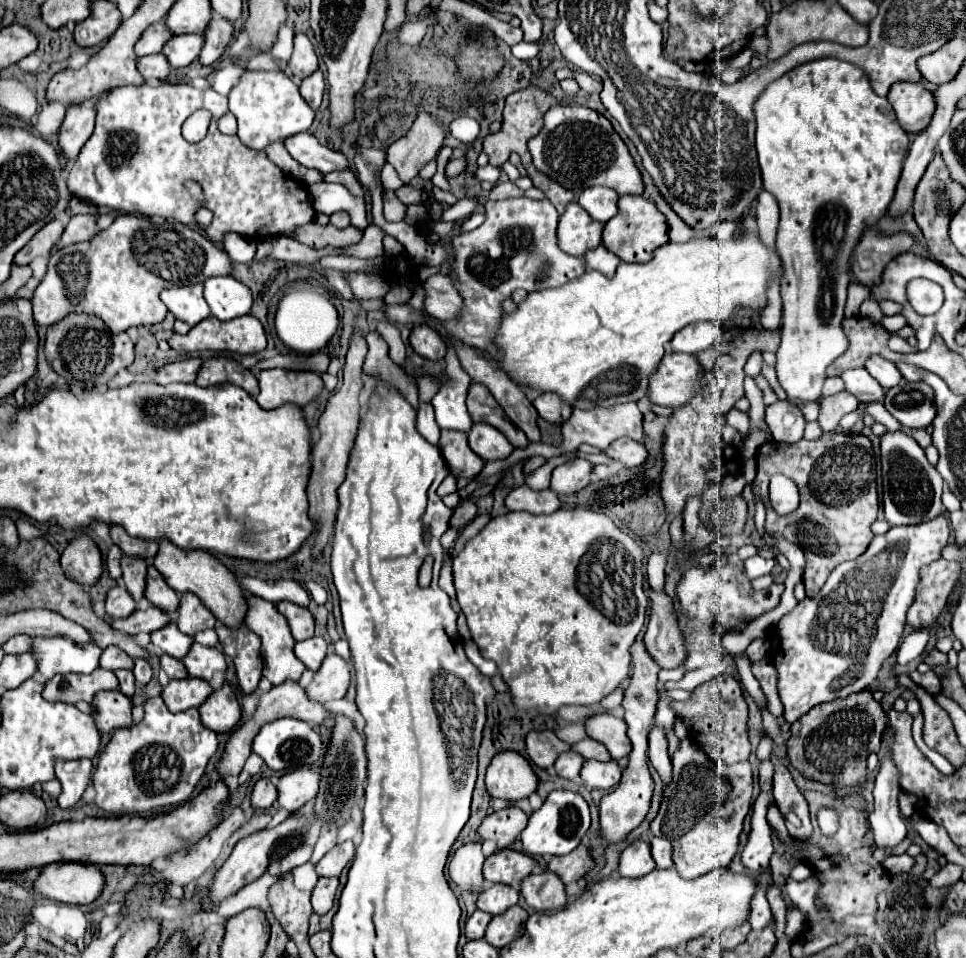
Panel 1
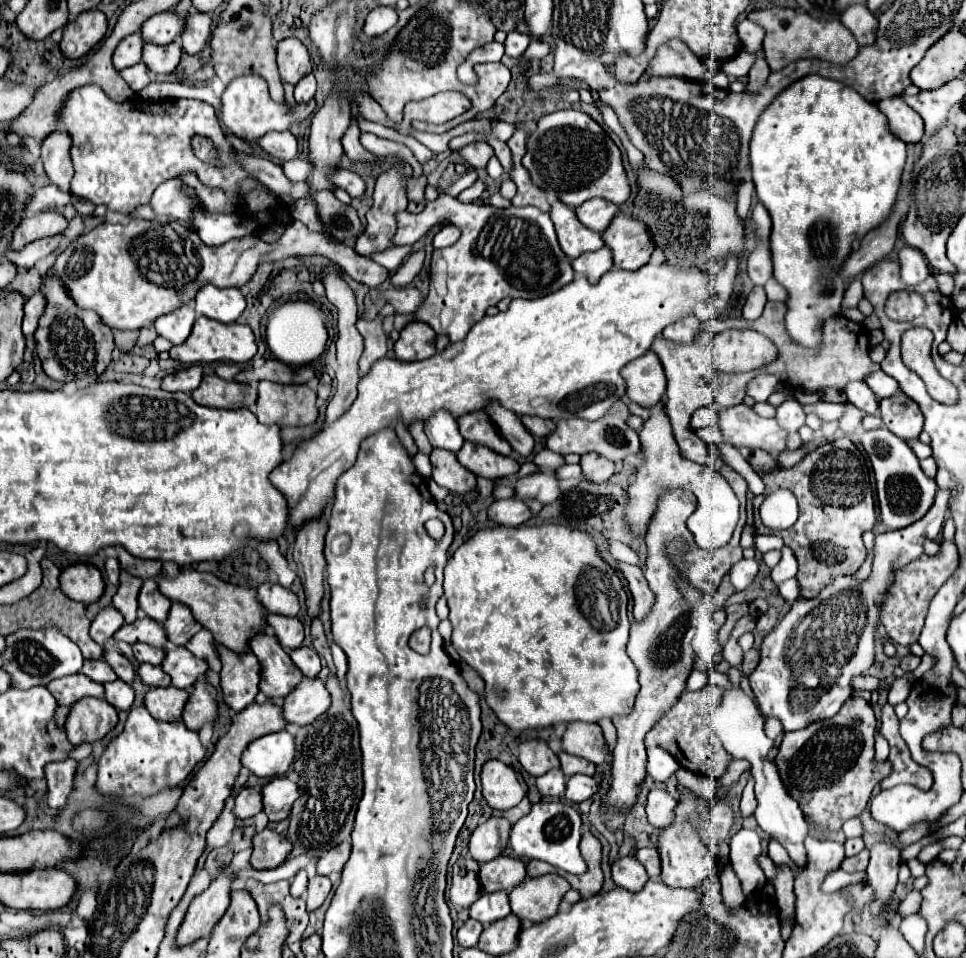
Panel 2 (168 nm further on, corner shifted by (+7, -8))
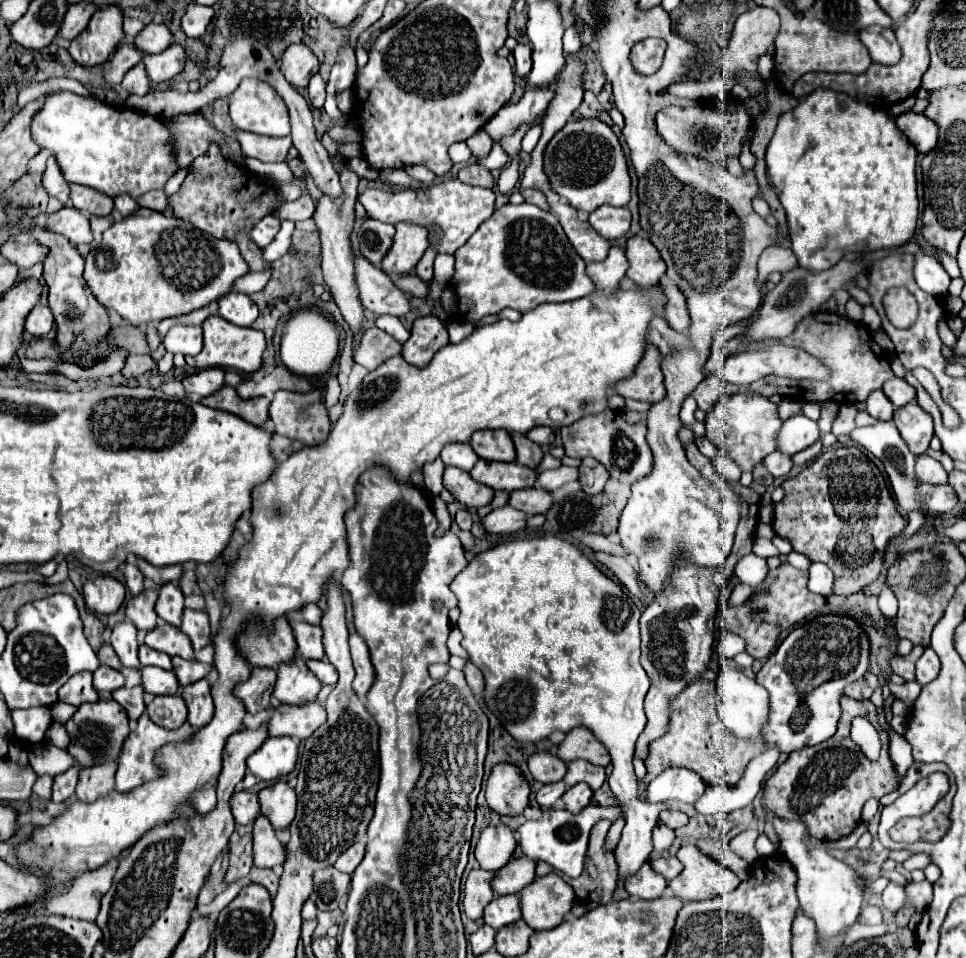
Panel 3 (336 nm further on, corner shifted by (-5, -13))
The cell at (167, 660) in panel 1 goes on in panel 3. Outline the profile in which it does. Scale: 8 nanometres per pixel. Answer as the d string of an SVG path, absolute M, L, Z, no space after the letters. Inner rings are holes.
M146 666L142 672L142 686L146 692L152 694L176 694L178 690L178 678L172 670L162 670L156 666Z

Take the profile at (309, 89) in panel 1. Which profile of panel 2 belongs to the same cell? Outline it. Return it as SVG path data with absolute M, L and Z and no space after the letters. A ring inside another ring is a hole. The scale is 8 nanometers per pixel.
M310 73L310 75L306 75L304 79L298 81L298 85L294 89L294 97L296 97L298 103L306 103L306 101L310 101L314 97L314 93L316 93L316 79Z

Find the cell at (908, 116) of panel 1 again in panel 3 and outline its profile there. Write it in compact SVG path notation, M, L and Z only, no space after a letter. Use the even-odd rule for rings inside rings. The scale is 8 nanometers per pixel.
M918 112L900 114L896 118L896 126L906 134L910 144L922 154L928 154L936 146L940 136L938 124L930 120L926 114L918 114Z

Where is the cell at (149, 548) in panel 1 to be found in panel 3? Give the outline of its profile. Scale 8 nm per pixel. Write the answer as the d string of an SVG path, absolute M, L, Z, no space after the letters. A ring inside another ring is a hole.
M138 558L138 568L140 568L140 572L142 572L146 578L154 580L154 584L158 584L158 586L168 584L168 582L178 582L180 576L182 576L182 566L180 566L180 564L176 564L176 566L162 566L162 568L156 568L156 566L148 564L146 560Z

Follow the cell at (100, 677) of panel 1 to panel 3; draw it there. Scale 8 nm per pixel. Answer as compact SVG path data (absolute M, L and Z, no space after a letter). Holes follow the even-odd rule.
M80 672L80 674L72 676L58 690L58 700L72 704L72 706L80 706L84 702L96 702L98 698L100 698L100 694L92 686L92 674L90 672Z

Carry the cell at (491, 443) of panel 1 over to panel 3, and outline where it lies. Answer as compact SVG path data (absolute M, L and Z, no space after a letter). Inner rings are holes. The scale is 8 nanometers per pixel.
M482 458L470 470L470 476L476 482L490 486L492 490L506 490L506 492L532 488L536 482L536 472L526 466L520 466L518 462L488 462Z

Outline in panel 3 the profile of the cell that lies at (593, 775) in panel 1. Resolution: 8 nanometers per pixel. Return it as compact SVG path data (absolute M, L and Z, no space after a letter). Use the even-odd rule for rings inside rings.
M580 782L580 784L572 786L570 790L566 790L566 794L562 796L562 800L566 802L566 810L570 810L570 812L578 814L584 806L588 806L588 804L590 804L592 794L594 794L594 792L590 790L590 786L588 786L588 784L584 784L584 782Z

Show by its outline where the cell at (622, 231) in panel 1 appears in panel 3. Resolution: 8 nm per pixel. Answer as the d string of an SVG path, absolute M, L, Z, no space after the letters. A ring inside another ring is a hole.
M632 236L626 242L626 258L630 262L630 268L626 272L626 276L642 288L648 288L650 284L658 284L660 276L666 272L666 264L660 258L658 250L654 248L654 244L644 236Z

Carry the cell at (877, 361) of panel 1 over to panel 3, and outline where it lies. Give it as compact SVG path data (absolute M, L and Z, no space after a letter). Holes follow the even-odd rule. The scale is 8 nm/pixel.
M892 378L892 380L888 380L882 386L882 392L886 394L886 398L896 408L900 408L900 406L904 406L904 404L908 404L908 402L912 402L916 398L916 390L910 384L906 384L904 378Z

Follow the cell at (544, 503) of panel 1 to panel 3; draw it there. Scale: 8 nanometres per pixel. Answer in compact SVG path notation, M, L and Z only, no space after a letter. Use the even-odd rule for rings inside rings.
M510 506L496 508L488 516L484 516L484 520L482 520L486 532L490 532L490 534L518 532L526 526L526 522L528 522L528 516L524 512L518 512L516 508L510 508Z

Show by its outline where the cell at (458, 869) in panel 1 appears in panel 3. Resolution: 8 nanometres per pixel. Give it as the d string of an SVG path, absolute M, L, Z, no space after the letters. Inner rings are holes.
M474 868L464 884L464 912L470 920L478 920L482 918L484 908L492 902L494 892L492 892L492 882L494 874L482 868Z

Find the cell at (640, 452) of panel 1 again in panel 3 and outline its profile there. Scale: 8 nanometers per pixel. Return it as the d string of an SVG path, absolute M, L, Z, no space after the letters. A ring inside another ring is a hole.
M584 458L580 466L580 484L586 494L600 494L610 478L606 466L594 458Z

